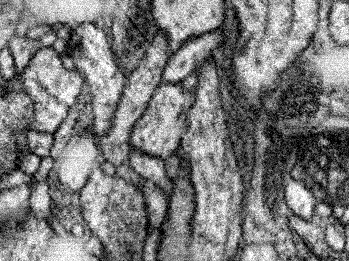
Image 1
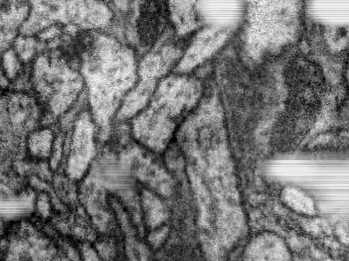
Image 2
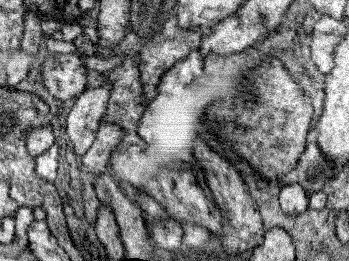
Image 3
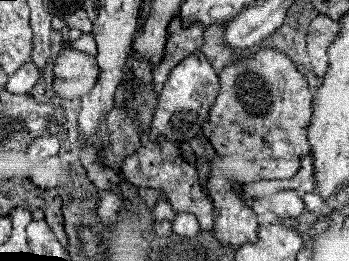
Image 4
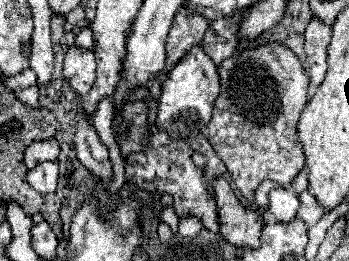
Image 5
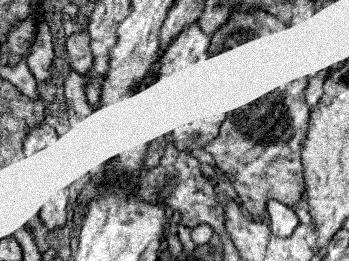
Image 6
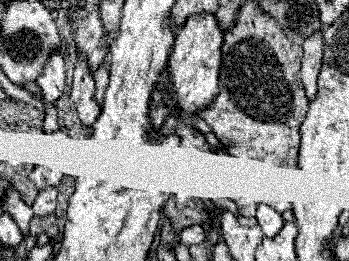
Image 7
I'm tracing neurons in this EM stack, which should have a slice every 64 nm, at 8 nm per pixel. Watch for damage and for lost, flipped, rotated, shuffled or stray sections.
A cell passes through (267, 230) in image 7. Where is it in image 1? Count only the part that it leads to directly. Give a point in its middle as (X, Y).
(299, 199)

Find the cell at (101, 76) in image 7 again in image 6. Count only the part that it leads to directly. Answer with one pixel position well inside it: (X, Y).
(93, 88)

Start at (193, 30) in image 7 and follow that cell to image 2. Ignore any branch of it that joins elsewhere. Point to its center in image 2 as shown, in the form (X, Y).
(176, 97)

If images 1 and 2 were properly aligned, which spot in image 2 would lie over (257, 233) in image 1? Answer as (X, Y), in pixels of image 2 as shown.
(261, 230)

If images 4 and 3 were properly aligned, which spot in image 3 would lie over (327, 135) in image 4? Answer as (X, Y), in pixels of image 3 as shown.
(329, 132)

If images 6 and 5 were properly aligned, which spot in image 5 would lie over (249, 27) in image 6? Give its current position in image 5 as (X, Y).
(260, 53)

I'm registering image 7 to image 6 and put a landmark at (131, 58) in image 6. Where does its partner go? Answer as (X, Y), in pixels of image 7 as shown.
(137, 50)

